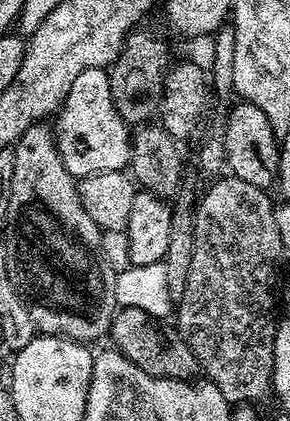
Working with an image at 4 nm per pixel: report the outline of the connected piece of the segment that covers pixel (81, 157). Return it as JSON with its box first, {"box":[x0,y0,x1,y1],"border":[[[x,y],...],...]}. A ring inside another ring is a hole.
{"box":[56,68,131,177],"border":[[[106,68],[83,69],[83,73],[75,77],[69,94],[56,112],[56,119],[57,148],[74,177],[125,171],[130,166],[131,127],[111,97],[111,81]]]}

